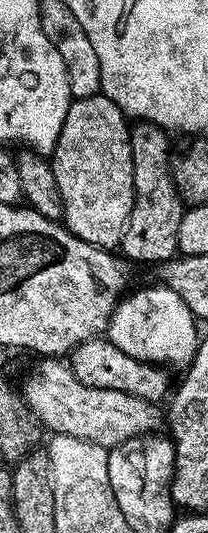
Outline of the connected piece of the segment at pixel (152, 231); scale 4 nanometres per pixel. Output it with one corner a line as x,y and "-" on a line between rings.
138,121
130,129
134,208
122,234
120,251
127,260
130,258
134,263
161,265
179,254
178,234
184,204
178,196
174,178
170,175
170,139
166,130
155,123

